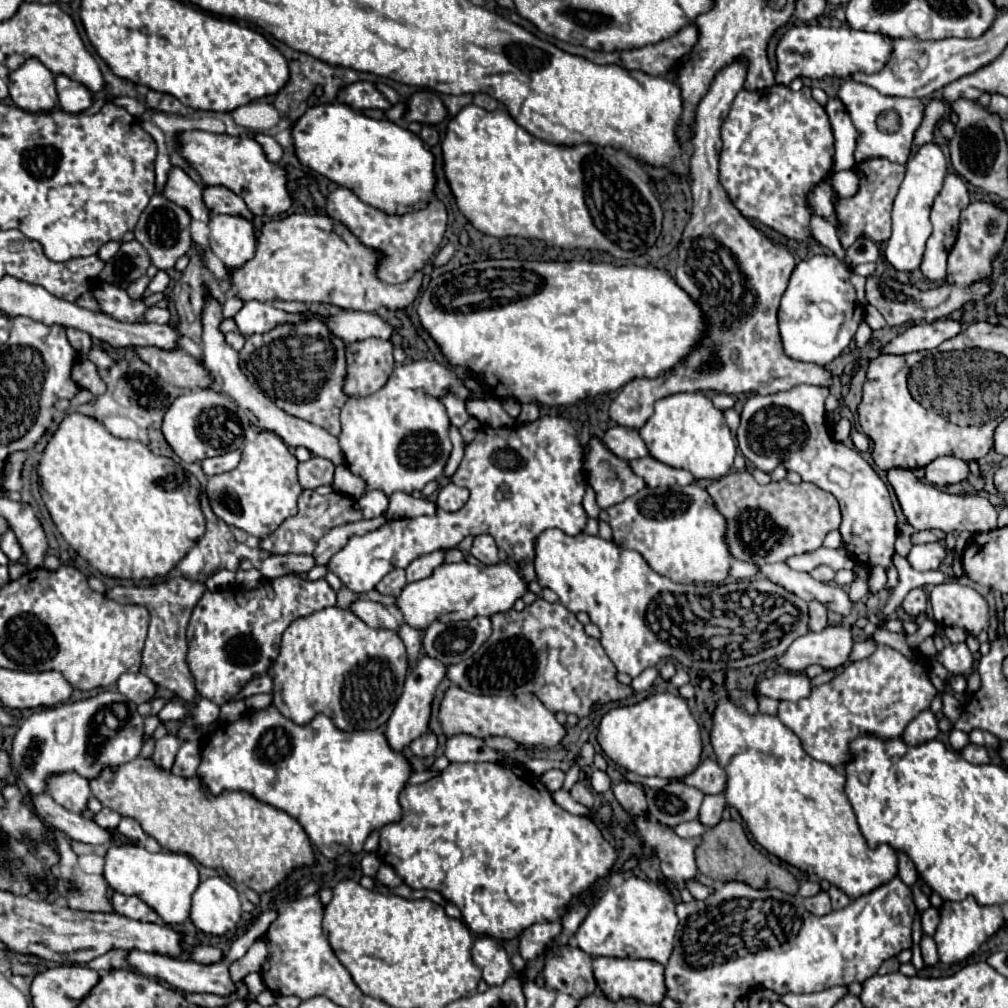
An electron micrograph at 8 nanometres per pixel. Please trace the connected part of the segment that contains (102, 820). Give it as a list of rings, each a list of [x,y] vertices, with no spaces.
[[[102,808],[102,810],[94,816],[94,822],[96,822],[100,828],[110,830],[110,828],[116,828],[116,826],[118,826],[120,818],[122,818],[122,816],[120,816],[118,812],[114,812],[114,810],[110,810],[110,808]]]

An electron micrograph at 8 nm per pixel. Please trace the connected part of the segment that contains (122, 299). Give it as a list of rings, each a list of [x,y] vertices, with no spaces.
[[[100,284],[94,290],[94,298],[100,304],[100,310],[108,316],[112,316],[114,320],[120,322],[136,322],[142,320],[144,316],[144,302],[142,300],[132,300],[126,290],[122,290],[120,286],[110,286],[110,284]]]

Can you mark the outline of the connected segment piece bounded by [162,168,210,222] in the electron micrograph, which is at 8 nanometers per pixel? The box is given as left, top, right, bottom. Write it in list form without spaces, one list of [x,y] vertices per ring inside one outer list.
[[[180,168],[170,170],[168,182],[162,194],[172,202],[176,202],[178,206],[186,208],[194,220],[202,220],[202,222],[210,220],[210,210],[202,198],[202,188],[184,170]]]

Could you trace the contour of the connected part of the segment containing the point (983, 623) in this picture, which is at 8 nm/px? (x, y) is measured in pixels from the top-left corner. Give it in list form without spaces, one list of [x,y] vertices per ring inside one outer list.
[[[938,584],[930,592],[932,612],[938,626],[960,626],[978,636],[988,628],[988,604],[970,586]]]

